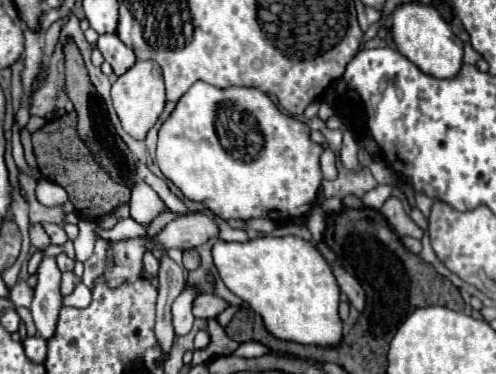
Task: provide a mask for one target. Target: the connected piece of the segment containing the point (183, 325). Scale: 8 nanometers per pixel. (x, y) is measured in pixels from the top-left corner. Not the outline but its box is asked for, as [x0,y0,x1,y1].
[172,283,200,335]

